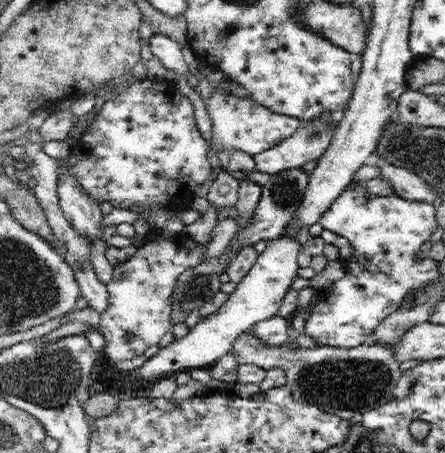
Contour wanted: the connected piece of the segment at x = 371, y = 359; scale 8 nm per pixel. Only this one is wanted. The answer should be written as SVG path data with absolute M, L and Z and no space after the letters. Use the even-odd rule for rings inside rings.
M256 326L239 332L227 352L234 357L238 366L252 364L267 371L276 368L281 370L296 402L316 405L328 414L354 422L352 426L360 424L367 411L393 398L394 388L402 374L400 364L391 359L388 346L366 343L351 349L341 349L303 341L298 347L290 340L281 345L271 345L262 342L262 337L256 333Z

